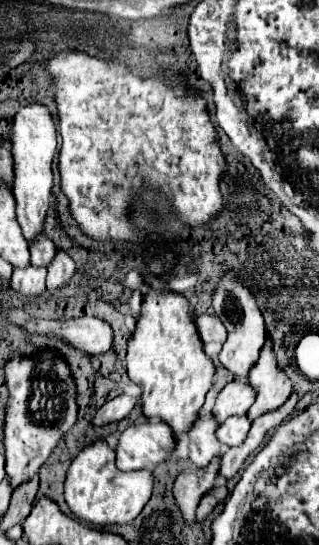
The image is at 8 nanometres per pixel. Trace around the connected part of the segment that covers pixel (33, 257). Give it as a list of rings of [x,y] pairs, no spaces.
[[[44,233],[40,235],[40,239],[34,239],[34,243],[28,243],[28,249],[30,249],[30,263],[42,265],[42,267],[48,267],[56,251],[54,243]]]

